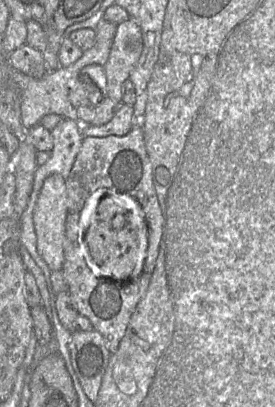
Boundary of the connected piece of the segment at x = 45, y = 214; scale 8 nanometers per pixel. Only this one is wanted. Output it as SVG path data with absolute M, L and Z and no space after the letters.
M59 174L45 179L33 215L37 250L50 271L62 270L64 266L66 181L67 179Z

